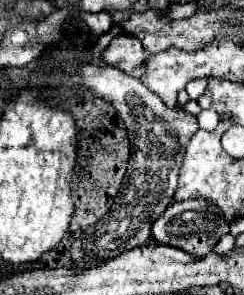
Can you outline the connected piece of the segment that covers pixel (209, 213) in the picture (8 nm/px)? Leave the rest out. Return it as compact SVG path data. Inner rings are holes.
M184 200L172 202L166 208L164 216L152 224L152 236L160 244L176 246L194 256L206 256L214 250L220 236L228 234L228 226L228 220L224 220L224 216L220 216L220 210L214 204L208 204L208 200Z

